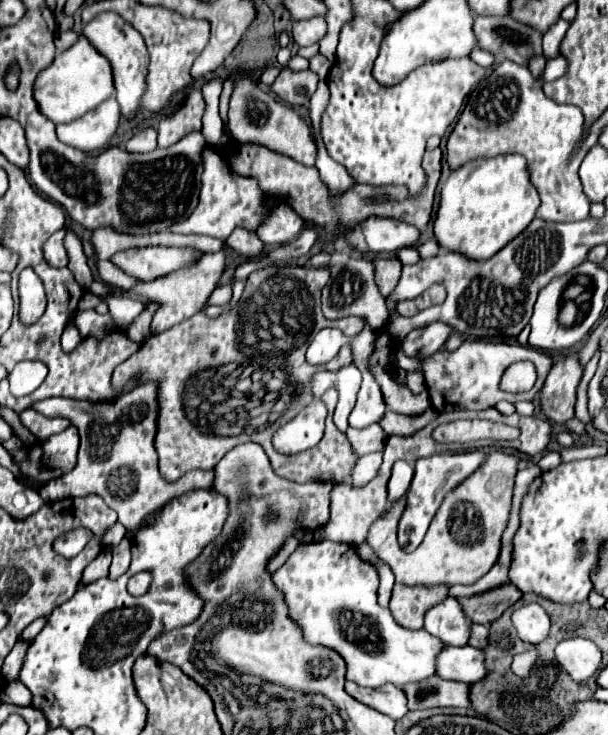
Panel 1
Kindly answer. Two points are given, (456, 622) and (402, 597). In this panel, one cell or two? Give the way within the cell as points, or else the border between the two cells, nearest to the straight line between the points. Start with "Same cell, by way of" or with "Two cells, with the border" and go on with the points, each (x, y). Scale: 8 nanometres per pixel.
Two cells, with the border (424, 628), (424, 617), (426, 616), (427, 610), (429, 610), (429, 608), (435, 607), (437, 604), (440, 604), (449, 596)

